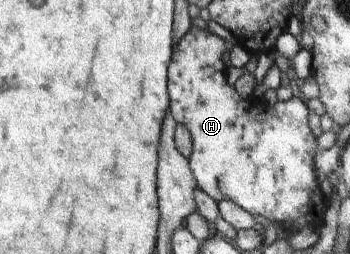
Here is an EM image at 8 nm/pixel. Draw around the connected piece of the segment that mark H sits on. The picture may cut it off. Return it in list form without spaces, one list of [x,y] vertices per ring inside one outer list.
[[[192,25],[190,31],[173,45],[173,56],[168,67],[169,110],[174,121],[187,127],[192,137],[189,166],[197,187],[214,201],[232,200],[248,213],[280,224],[287,232],[321,225],[329,199],[322,195],[321,183],[316,176],[314,156],[318,145],[308,126],[308,106],[295,96],[284,102],[276,102],[275,105],[269,105],[254,96],[242,99],[234,86],[229,84],[224,71],[212,67],[210,61],[216,59],[210,55],[216,55],[216,49],[228,49],[228,43],[226,45],[224,39],[210,30]]]

